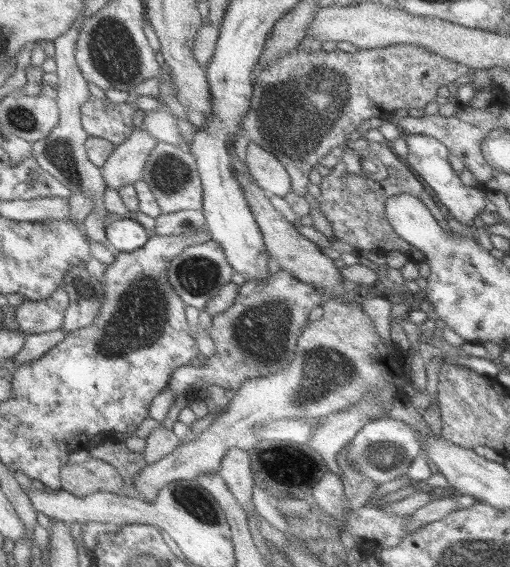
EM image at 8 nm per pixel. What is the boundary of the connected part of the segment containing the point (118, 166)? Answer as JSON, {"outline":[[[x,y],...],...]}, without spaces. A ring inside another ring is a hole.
{"outline":[[[141,125],[134,128],[129,137],[113,150],[102,167],[102,176],[106,186],[119,190],[123,186],[133,185],[142,180],[149,154],[158,141]]]}

